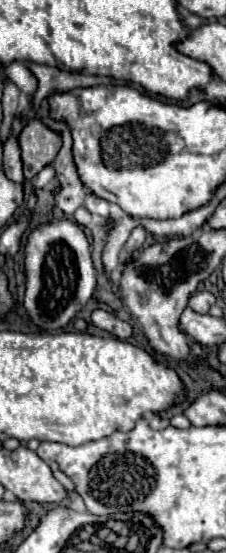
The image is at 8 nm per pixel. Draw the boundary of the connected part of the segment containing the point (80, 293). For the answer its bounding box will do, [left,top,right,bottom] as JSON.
[24,218,96,332]

